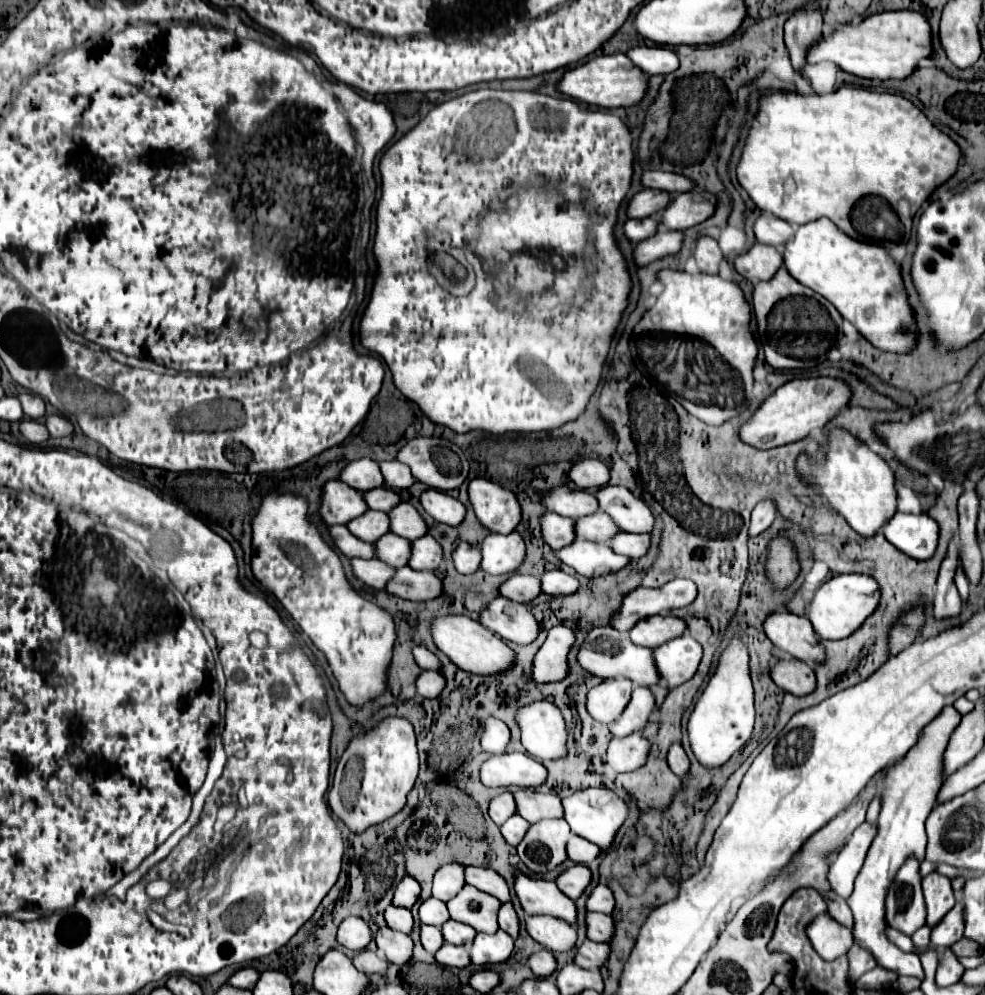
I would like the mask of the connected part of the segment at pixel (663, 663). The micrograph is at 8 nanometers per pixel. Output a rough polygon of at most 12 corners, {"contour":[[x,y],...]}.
{"contour":[[687,633],[655,649],[667,687],[695,675],[701,645]]}

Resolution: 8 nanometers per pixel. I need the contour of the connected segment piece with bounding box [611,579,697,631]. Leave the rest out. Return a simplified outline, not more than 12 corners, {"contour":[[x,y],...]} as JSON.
{"contour":[[689,579],[631,591],[611,619],[617,631],[697,597]]}

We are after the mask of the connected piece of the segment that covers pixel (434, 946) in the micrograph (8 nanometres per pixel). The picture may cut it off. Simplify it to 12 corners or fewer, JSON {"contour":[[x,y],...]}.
{"contour":[[421,925],[421,943],[437,953],[445,943],[441,929]]}

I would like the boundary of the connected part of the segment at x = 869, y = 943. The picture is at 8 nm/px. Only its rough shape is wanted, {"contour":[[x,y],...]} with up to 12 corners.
{"contour":[[955,707],[887,769],[877,835],[847,905],[881,967],[925,977],[885,937],[885,893],[911,855],[941,783]]}

